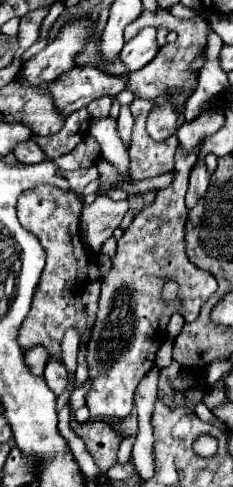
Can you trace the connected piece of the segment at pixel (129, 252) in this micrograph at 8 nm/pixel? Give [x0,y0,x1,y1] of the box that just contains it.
[87,150,217,420]

